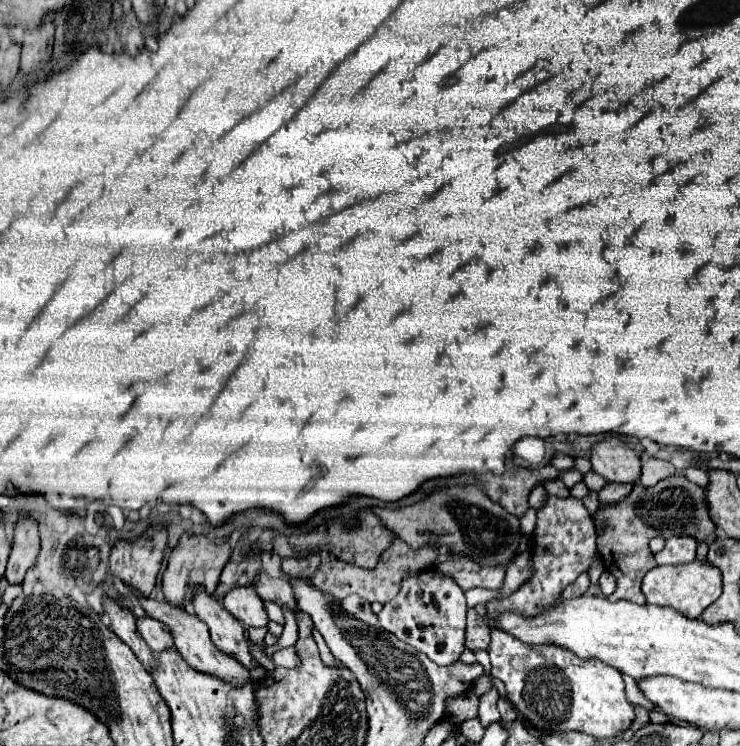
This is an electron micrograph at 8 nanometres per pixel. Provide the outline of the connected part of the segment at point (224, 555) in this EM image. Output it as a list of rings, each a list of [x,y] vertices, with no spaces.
[[[182,533],[178,545],[170,553],[168,567],[166,567],[164,577],[162,577],[162,589],[164,589],[164,595],[166,595],[168,603],[184,607],[184,603],[188,599],[192,599],[194,589],[198,585],[204,587],[206,593],[214,593],[214,589],[218,585],[218,579],[220,579],[220,573],[222,573],[222,569],[224,569],[224,565],[226,565],[228,559],[230,559],[230,537],[224,537],[222,543],[220,543],[220,547],[218,547],[206,535]]]

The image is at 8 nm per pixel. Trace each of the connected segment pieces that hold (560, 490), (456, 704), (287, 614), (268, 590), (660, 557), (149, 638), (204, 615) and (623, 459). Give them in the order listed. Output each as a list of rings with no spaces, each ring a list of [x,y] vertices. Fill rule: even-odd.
[[[550,479],[548,483],[544,483],[544,489],[548,491],[548,495],[558,495],[558,497],[568,497],[568,487],[560,481],[560,479]]]
[[[468,691],[462,697],[456,699],[448,699],[448,711],[446,717],[452,719],[454,723],[462,723],[466,719],[478,716],[479,698],[474,691]]]
[[[282,606],[281,609],[286,623],[277,642],[273,646],[268,646],[265,649],[268,657],[272,657],[280,649],[294,646],[298,639],[298,627],[293,612],[287,606]]]
[[[260,571],[256,575],[256,583],[252,583],[256,587],[256,593],[262,597],[262,599],[270,599],[270,601],[280,601],[282,603],[288,603],[292,607],[292,611],[296,609],[294,605],[294,599],[292,599],[292,587],[284,581],[284,579],[276,579],[276,577],[270,577],[266,571]]]
[[[670,537],[666,539],[666,545],[662,551],[656,553],[658,565],[678,565],[688,563],[696,557],[696,539],[692,537]]]
[[[138,617],[136,619],[136,629],[142,635],[142,639],[146,641],[146,645],[156,653],[164,651],[166,647],[174,645],[174,639],[168,631],[168,627],[164,623],[160,623],[158,619],[152,617]]]
[[[200,591],[200,595],[192,599],[192,609],[208,625],[212,641],[216,643],[218,649],[222,649],[226,655],[234,655],[246,667],[258,665],[248,653],[242,623],[238,619],[232,619],[232,615],[228,615],[220,601]]]
[[[608,435],[594,443],[590,463],[596,473],[616,483],[636,483],[640,477],[640,457],[620,435]]]

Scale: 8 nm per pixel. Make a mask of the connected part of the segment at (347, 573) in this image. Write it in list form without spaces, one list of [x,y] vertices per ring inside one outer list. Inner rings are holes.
[[[394,535],[392,539],[392,547],[388,547],[388,551],[384,551],[384,555],[380,555],[378,565],[374,569],[364,569],[364,567],[356,567],[354,563],[346,563],[342,559],[330,557],[328,561],[322,561],[320,567],[316,569],[316,575],[312,575],[312,583],[314,587],[320,587],[322,591],[334,595],[336,599],[344,599],[352,593],[364,597],[366,601],[380,601],[380,603],[388,603],[396,597],[398,589],[400,589],[400,581],[404,577],[406,569],[418,571],[430,567],[438,557],[438,547],[422,547],[422,549],[412,549],[408,547],[408,543],[404,543],[398,535]]]

